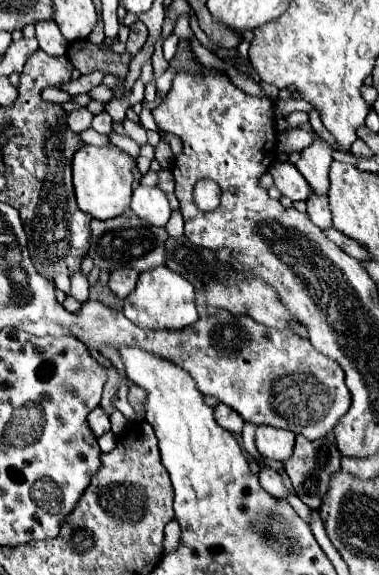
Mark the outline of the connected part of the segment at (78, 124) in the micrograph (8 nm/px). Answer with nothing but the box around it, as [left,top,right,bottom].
[67,108,93,132]

